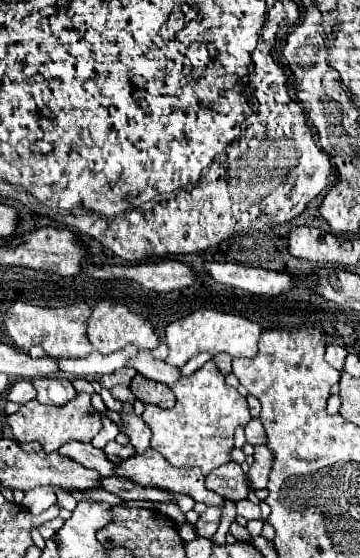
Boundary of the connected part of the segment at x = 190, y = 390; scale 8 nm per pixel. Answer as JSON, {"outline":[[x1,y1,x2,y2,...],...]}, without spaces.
{"outline":[[214,360,206,362,192,376,176,380,176,384,172,384,172,392,176,394,174,408,164,410,148,404,142,414,144,422,152,430,150,446,158,450,172,466,198,466,204,476,214,468,228,464,232,460,230,450,234,448,234,430,250,422,246,398,240,396,236,388,226,386,224,376]]}

